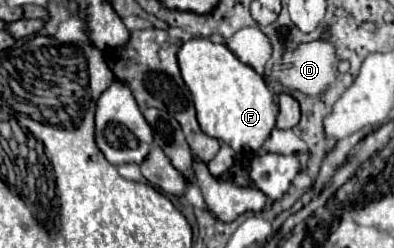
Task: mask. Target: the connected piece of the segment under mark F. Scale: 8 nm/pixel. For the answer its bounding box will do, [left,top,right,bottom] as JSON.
[178,38,278,154]

